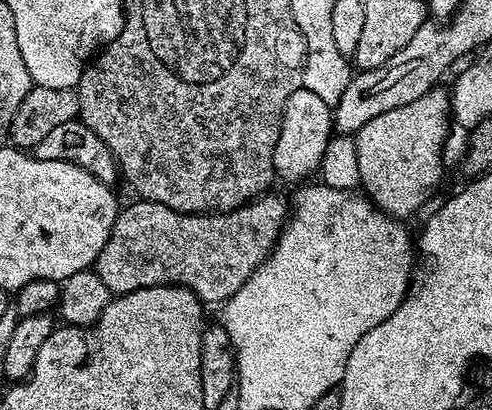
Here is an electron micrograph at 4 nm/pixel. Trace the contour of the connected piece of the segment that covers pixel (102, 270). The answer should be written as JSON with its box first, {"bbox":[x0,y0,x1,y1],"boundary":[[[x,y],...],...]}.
{"bbox":[94,194,290,306],"boundary":[[[261,194],[248,201],[242,208],[235,208],[229,212],[179,212],[178,210],[170,210],[170,206],[162,206],[153,200],[143,198],[133,199],[133,204],[128,204],[119,209],[116,213],[116,221],[110,230],[110,238],[106,242],[106,246],[102,246],[102,254],[98,254],[94,270],[98,274],[98,278],[102,278],[102,282],[106,282],[106,286],[113,294],[123,294],[125,292],[133,292],[134,290],[142,290],[150,286],[158,286],[159,284],[179,284],[181,288],[188,288],[197,296],[197,298],[205,305],[215,306],[223,305],[225,300],[229,300],[244,283],[250,278],[250,274],[254,274],[257,266],[271,254],[272,248],[276,244],[280,232],[283,230],[285,223],[290,215],[290,204],[287,199],[283,200],[280,196],[272,196],[273,194]]]}

